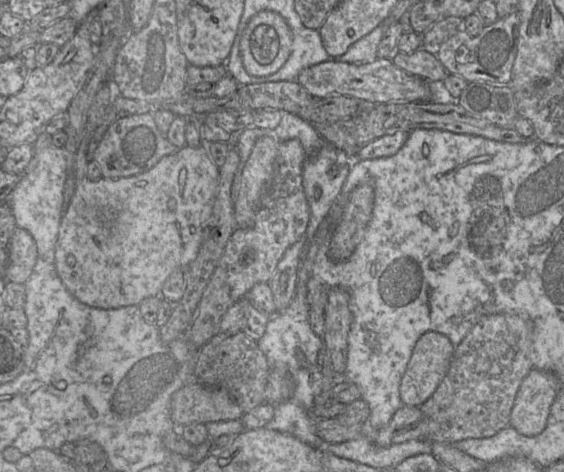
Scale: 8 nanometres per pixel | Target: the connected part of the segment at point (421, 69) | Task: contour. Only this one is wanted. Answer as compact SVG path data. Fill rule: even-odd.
M422 48L412 53L398 52L390 59L402 70L429 82L443 81L449 74L436 55Z

